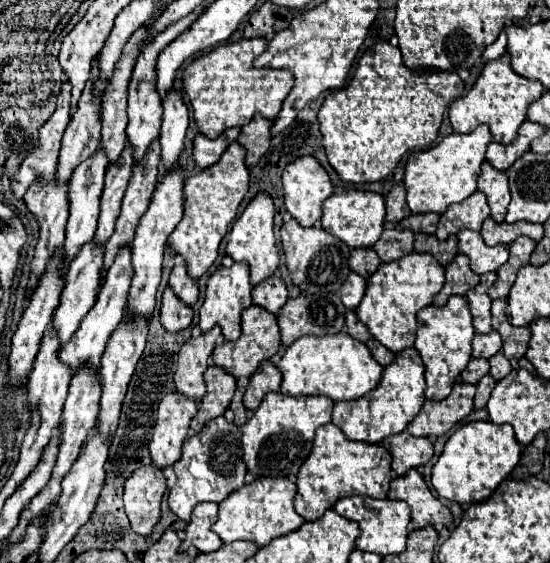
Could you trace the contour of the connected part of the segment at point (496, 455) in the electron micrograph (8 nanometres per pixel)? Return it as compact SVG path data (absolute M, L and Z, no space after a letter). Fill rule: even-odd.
M488 420L468 422L460 426L444 444L444 450L432 468L432 486L442 498L460 504L482 502L490 498L490 494L512 472L518 460L520 460L520 444L516 442L510 424L496 426Z

